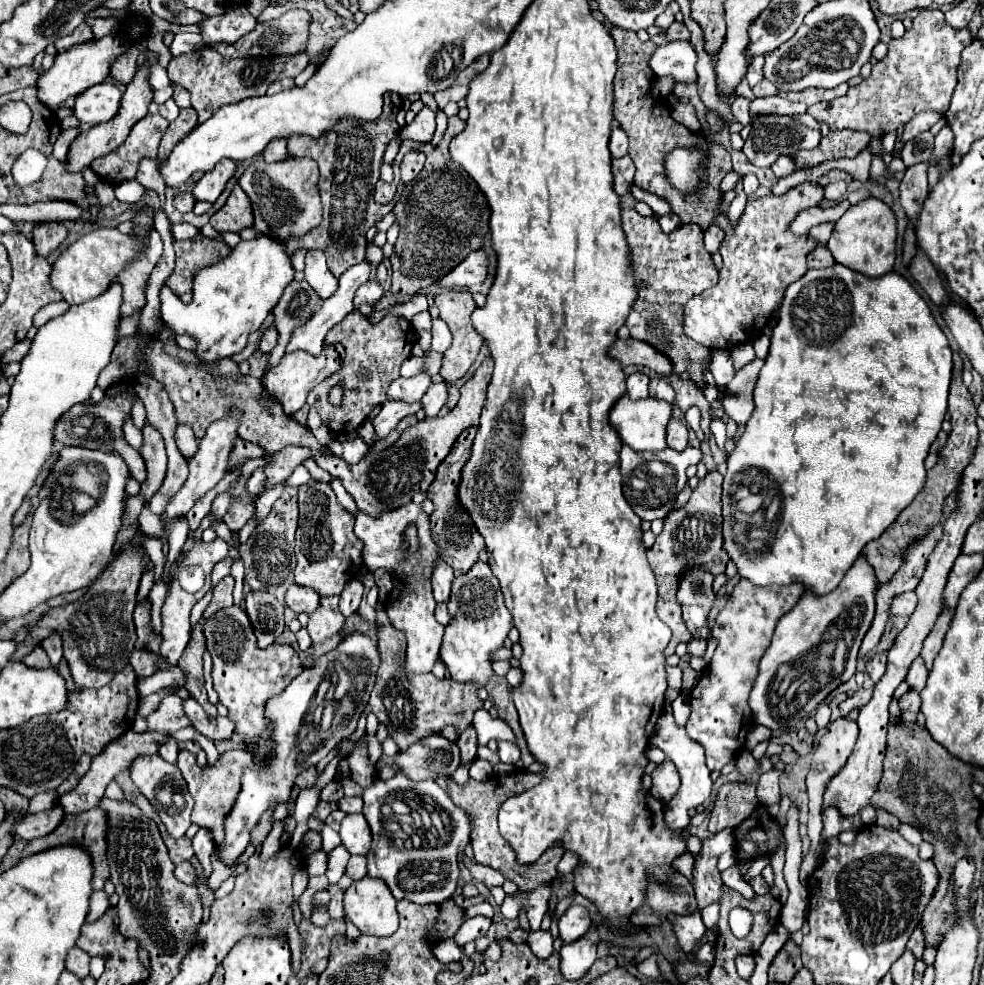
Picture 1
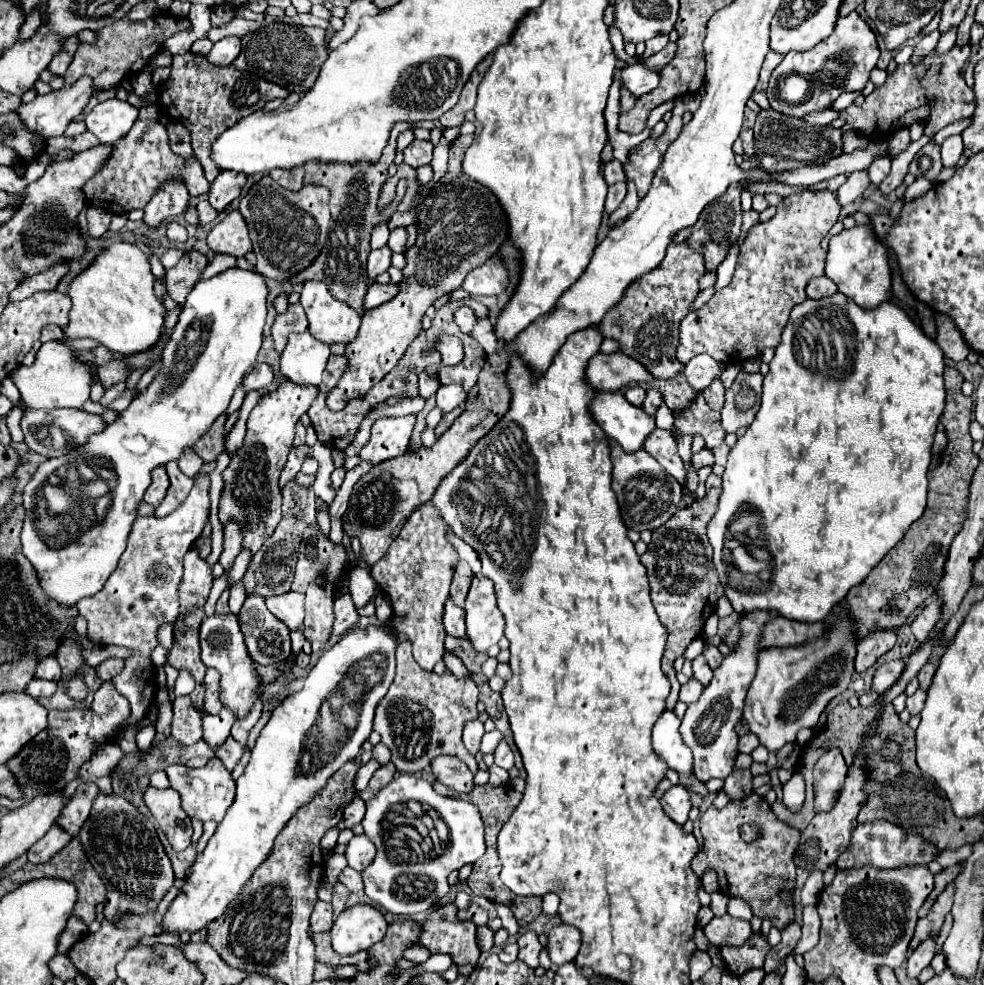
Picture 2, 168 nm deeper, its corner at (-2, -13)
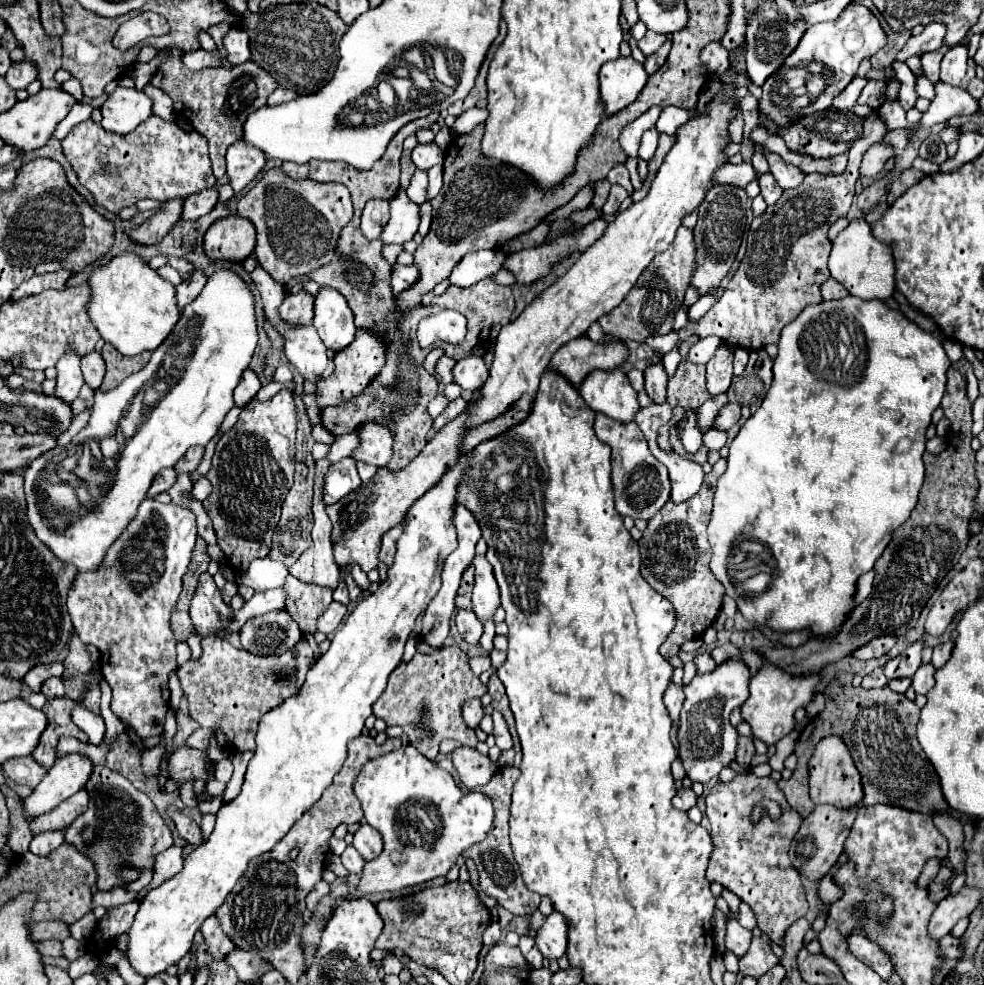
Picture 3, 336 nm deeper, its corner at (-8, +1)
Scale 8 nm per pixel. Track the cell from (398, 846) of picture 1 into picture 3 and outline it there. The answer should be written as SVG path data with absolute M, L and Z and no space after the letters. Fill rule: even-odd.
M405 745L385 757L369 761L369 765L365 765L365 769L361 769L361 773L355 781L355 793L361 799L365 821L381 833L383 843L385 843L383 853L379 857L375 857L373 861L367 861L363 867L361 883L357 887L361 891L361 895L401 891L405 887L421 885L435 877L447 875L447 871L457 863L461 853L465 849L469 849L471 845L479 843L481 839L485 839L493 825L493 807L491 807L491 801L487 795L483 795L479 791L463 791L453 781L451 773L447 773L445 769L439 769L435 765L435 761L429 761L425 755L421 755L411 745ZM421 801L433 801L437 805L439 827L429 819L429 815L425 811L421 811L423 815L409 811L411 803L421 803Z

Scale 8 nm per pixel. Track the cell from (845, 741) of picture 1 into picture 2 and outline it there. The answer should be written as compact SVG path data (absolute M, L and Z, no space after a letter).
M839 749L825 751L815 763L815 811L825 811L835 805L847 777L847 765Z

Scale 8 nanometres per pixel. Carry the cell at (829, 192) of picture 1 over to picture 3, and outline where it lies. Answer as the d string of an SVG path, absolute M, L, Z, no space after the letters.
M875 143L873 147L867 149L867 153L863 155L861 161L861 177L875 177L883 171L883 165L889 157L893 157L893 149L889 149L889 145L885 143Z

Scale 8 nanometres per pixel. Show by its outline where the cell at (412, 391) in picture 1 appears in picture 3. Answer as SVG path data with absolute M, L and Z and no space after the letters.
M383 421L365 423L361 431L361 445L353 451L351 457L375 467L383 467L389 463L391 455L393 455L391 429Z

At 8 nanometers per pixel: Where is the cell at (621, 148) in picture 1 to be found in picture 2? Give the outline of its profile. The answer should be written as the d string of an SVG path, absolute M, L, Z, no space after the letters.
M617 159L609 161L609 163L603 167L603 179L605 179L605 183L607 183L607 185L615 185L615 183L625 181L623 165L621 165Z

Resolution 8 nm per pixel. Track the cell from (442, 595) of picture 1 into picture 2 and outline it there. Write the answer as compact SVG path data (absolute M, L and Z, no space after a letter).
M447 601L447 605L445 605L443 625L445 625L447 635L459 637L459 639L467 639L467 635L465 635L465 615L463 615L463 609L459 609L453 601Z

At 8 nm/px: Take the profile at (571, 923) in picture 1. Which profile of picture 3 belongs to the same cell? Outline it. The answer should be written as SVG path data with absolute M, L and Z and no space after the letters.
M553 911L535 937L537 947L541 949L543 957L559 959L561 955L565 955L567 943L569 943L567 933L569 933L569 923L565 921L565 917L561 913Z

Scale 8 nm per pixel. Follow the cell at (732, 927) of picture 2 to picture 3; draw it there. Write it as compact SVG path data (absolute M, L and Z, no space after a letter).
M729 919L727 921L727 935L725 935L725 945L729 951L733 951L737 957L741 957L741 953L745 953L745 949L749 949L749 941L751 941L751 931L741 927L737 919Z

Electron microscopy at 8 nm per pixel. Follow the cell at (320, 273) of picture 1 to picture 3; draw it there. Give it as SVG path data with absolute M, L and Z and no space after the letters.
M321 287L315 295L313 325L323 343L333 351L341 351L355 341L353 311L347 299L333 287Z

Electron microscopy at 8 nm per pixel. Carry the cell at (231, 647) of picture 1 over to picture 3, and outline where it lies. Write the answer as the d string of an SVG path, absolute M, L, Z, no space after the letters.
M201 573L199 577L199 585L191 601L191 621L201 639L219 637L233 621L233 609L223 601L213 575L209 573Z

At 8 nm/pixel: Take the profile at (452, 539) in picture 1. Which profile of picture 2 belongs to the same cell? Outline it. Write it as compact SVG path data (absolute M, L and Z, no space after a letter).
M461 561L455 569L455 575L453 575L453 583L451 583L451 599L457 607L463 607L465 603L465 597L467 597L467 591L471 587L471 579L473 579L473 571L471 567Z

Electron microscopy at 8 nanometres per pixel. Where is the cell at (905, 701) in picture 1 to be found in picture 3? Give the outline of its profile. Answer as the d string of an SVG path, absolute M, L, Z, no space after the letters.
M929 663L929 665L921 665L919 669L917 669L917 673L913 675L913 689L915 689L915 693L921 693L921 695L925 695L925 693L929 693L931 689L933 689L933 685L935 685L935 667Z

